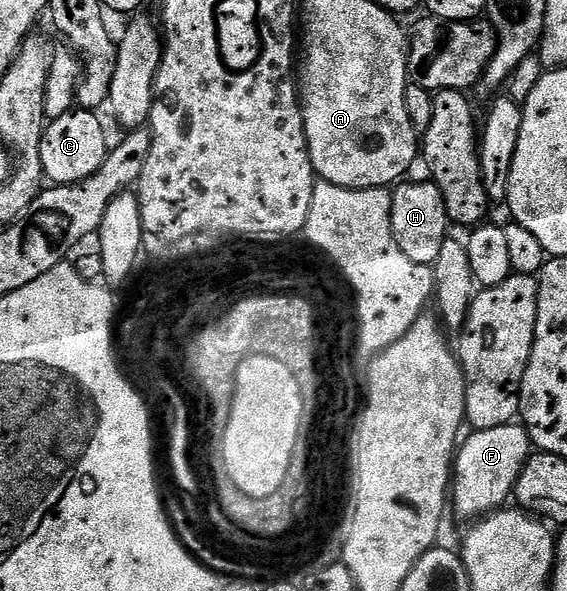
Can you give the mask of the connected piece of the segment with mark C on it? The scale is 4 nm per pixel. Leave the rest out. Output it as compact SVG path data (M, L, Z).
M73 108L59 118L53 119L42 131L40 164L47 183L54 186L75 185L88 180L101 165L108 153L106 132L99 115L93 110Z

